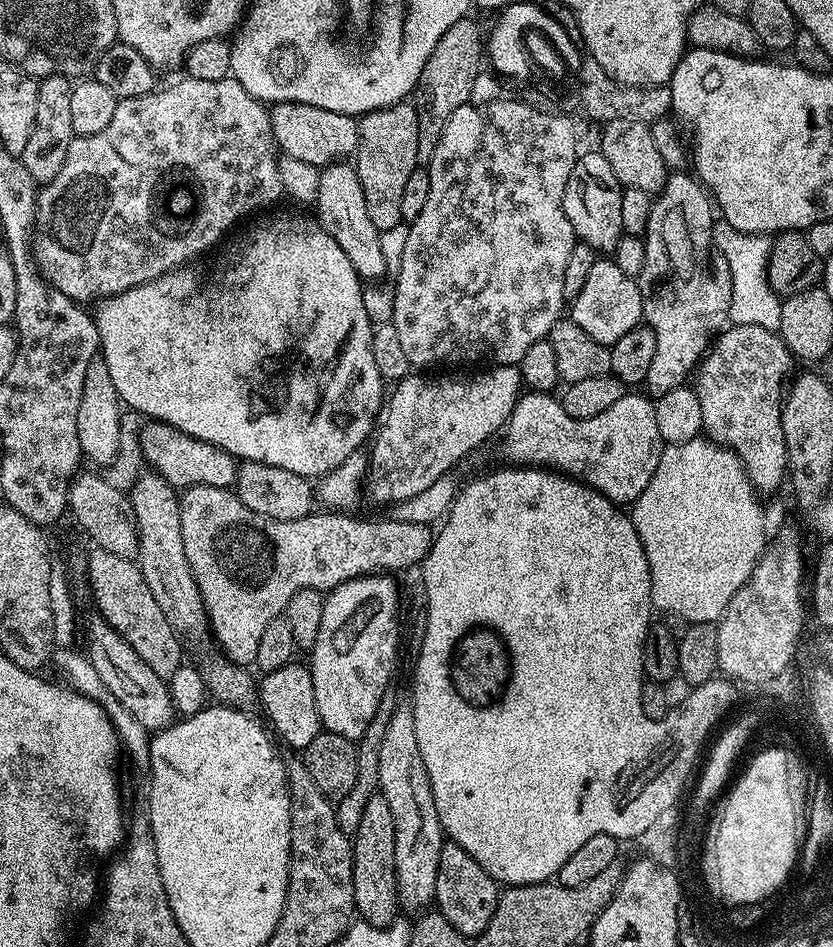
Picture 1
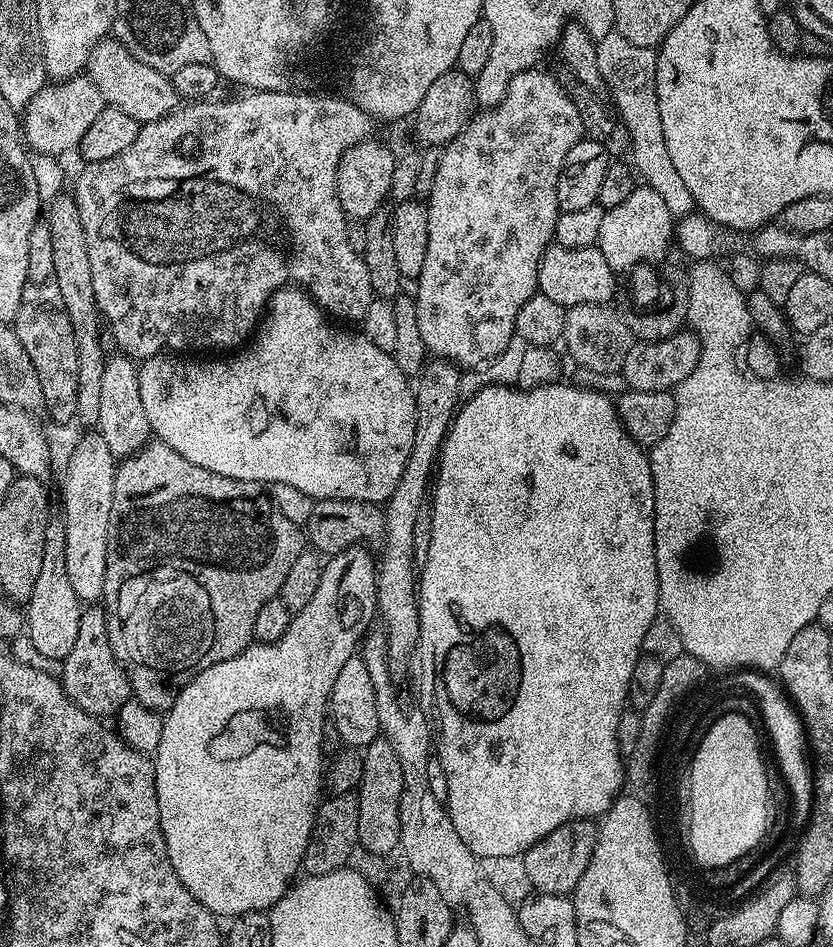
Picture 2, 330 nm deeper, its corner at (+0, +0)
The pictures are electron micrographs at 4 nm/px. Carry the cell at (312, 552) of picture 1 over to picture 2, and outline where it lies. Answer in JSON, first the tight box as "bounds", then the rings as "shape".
{"bounds":[102,439,306,710],"shape":[[[157,439],[145,444],[135,456],[125,456],[117,463],[114,494],[110,506],[106,582],[102,604],[108,618],[110,646],[117,660],[123,665],[124,671],[132,669],[132,675],[136,676],[136,685],[132,687],[135,699],[147,708],[157,710],[171,708],[174,689],[183,688],[202,670],[218,662],[226,662],[226,658],[242,654],[242,650],[246,650],[248,645],[253,643],[252,627],[254,618],[258,618],[258,610],[262,610],[266,602],[279,597],[282,582],[286,582],[286,573],[289,572],[290,566],[294,566],[294,558],[298,558],[298,554],[306,550],[306,536],[301,525],[290,522],[290,518],[282,518],[282,514],[278,514],[278,510],[272,507],[267,495],[256,496],[255,490],[257,491],[253,481],[235,480],[222,474],[214,474],[214,470],[202,470],[202,466],[194,466],[194,462],[182,458],[178,450],[170,450],[166,442]]]}

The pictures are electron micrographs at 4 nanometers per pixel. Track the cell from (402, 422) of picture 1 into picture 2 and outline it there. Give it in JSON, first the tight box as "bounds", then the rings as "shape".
{"bounds":[154,544,378,918],"shape":[[[355,544],[353,548],[342,550],[336,556],[327,557],[322,578],[318,582],[318,590],[314,590],[314,598],[302,606],[300,612],[293,615],[290,626],[282,638],[273,644],[253,642],[242,654],[234,658],[226,658],[226,662],[218,662],[206,670],[199,672],[190,683],[175,693],[172,707],[167,709],[162,726],[162,742],[158,742],[158,750],[154,754],[156,765],[156,793],[158,794],[158,814],[160,829],[166,842],[166,854],[170,858],[170,866],[174,866],[174,874],[194,894],[206,911],[217,918],[231,918],[247,912],[268,912],[288,893],[290,881],[301,871],[306,842],[310,842],[310,830],[314,826],[317,807],[322,799],[322,777],[326,772],[326,757],[322,752],[322,730],[329,715],[328,699],[334,686],[334,678],[338,678],[338,670],[351,656],[357,655],[358,645],[369,631],[368,623],[378,616],[376,607],[376,570],[375,559],[364,556],[365,545]]]}

